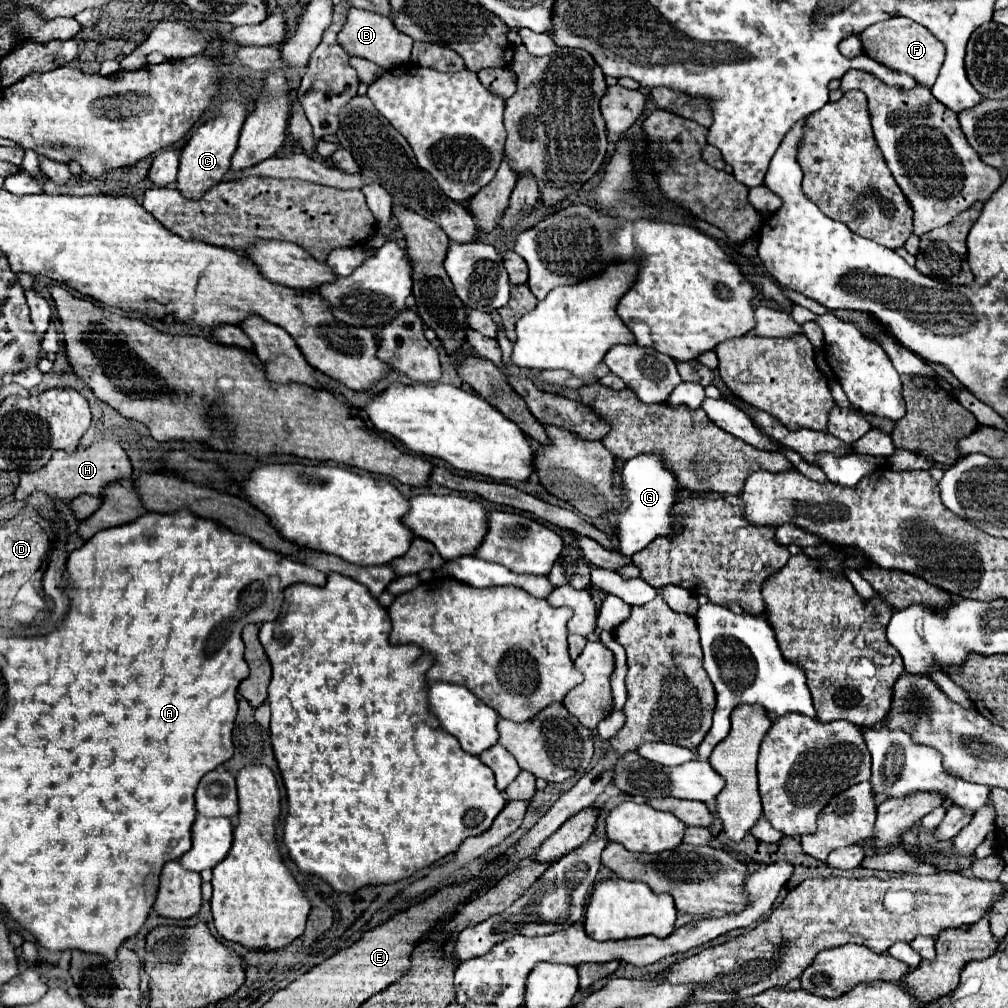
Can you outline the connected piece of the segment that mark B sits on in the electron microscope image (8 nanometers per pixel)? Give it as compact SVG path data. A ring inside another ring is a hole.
M350 8L348 20L338 34L338 42L350 56L366 58L366 60L378 64L384 70L392 70L392 68L398 68L400 64L406 64L410 60L410 50L412 50L412 44L414 44L414 40L410 36L404 36L392 24L390 18L380 16L376 12L360 10L360 8Z

